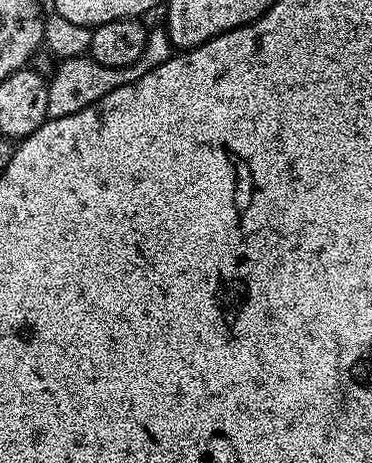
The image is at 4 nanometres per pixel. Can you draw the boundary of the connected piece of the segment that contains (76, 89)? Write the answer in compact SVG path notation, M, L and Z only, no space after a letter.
M155 28L149 30L149 39L145 45L143 56L135 60L135 64L124 66L123 68L111 68L110 66L99 66L97 61L88 56L79 58L67 58L56 63L51 77L48 79L49 87L47 88L47 112L49 118L58 118L59 116L71 116L75 112L83 112L95 100L103 100L107 92L115 92L115 88L123 88L123 84L131 84L151 68L163 64L167 59L173 57L175 47L169 40L169 33L164 28Z

